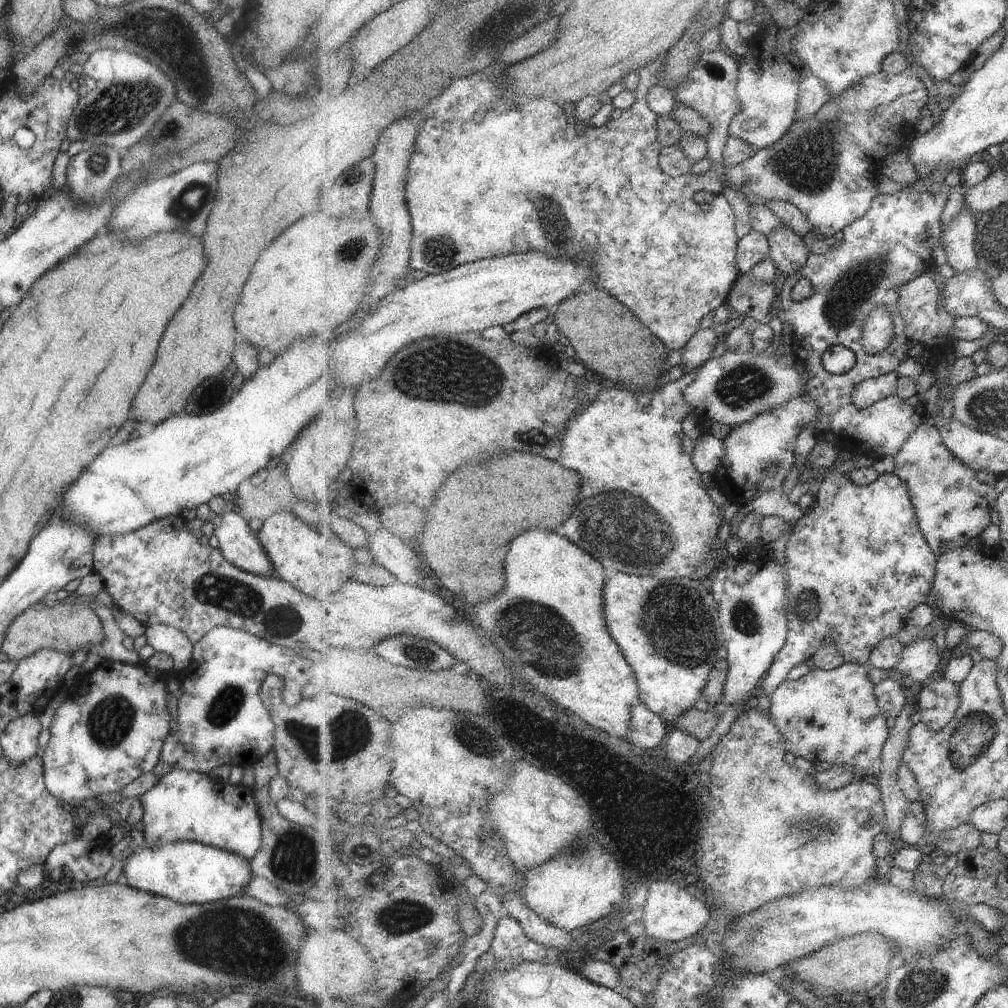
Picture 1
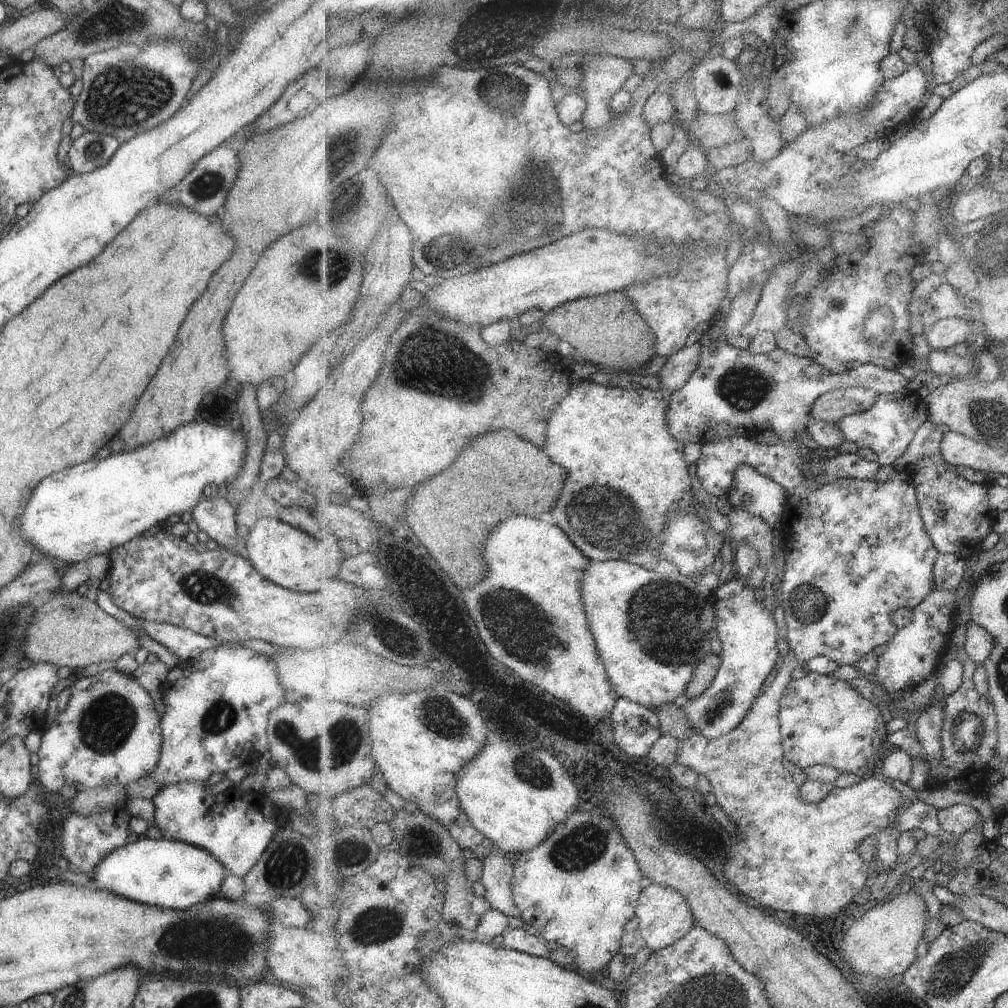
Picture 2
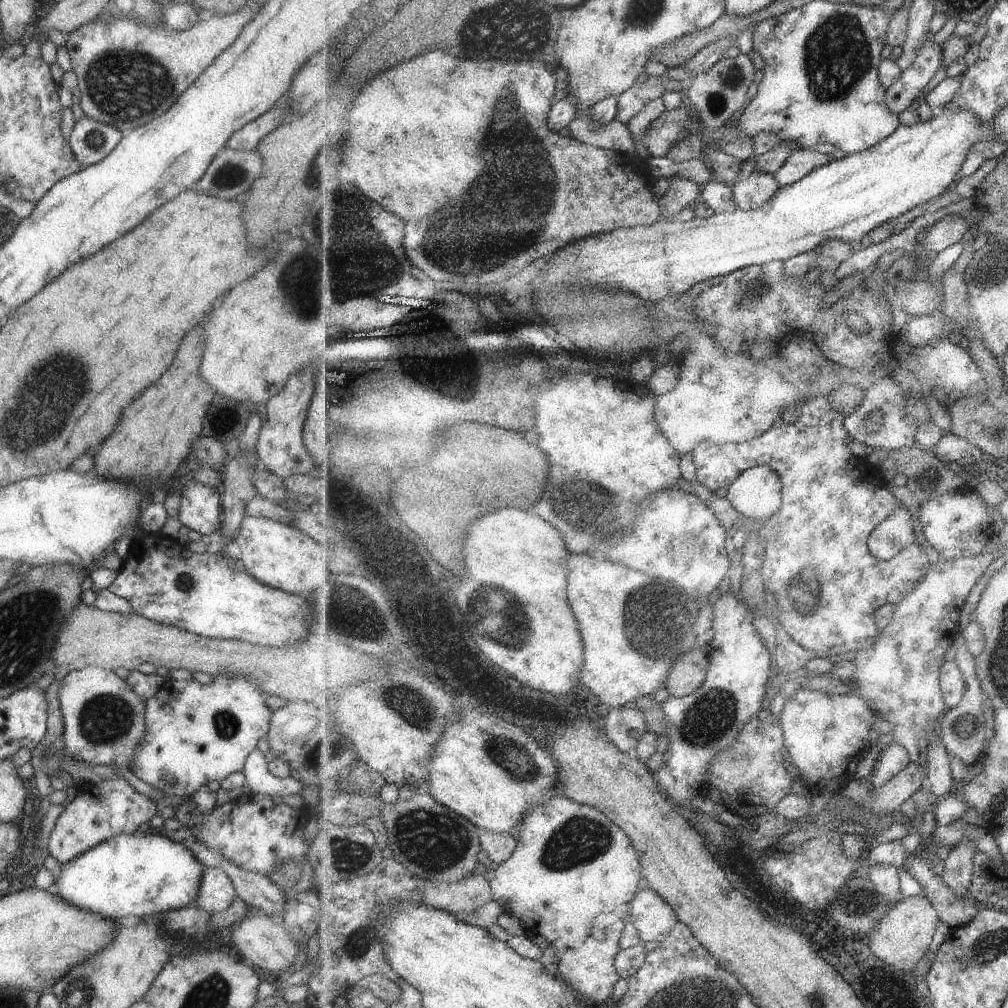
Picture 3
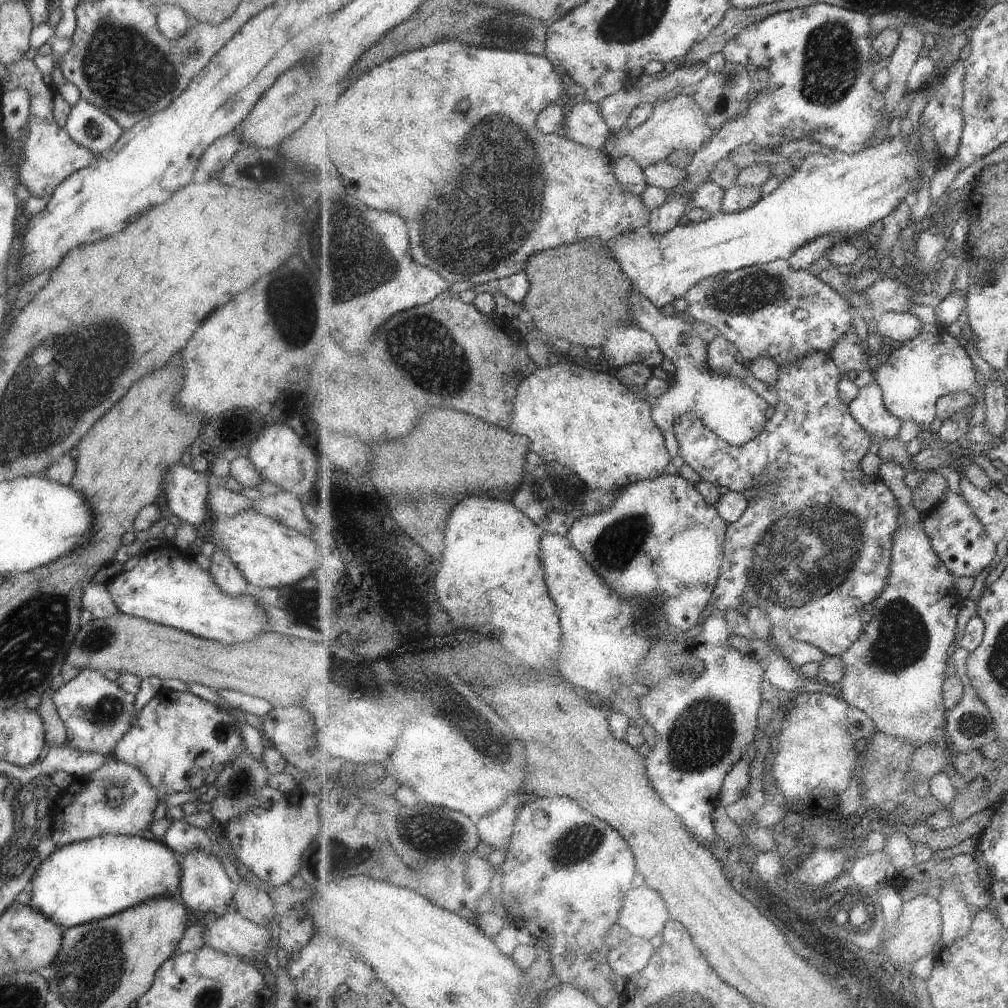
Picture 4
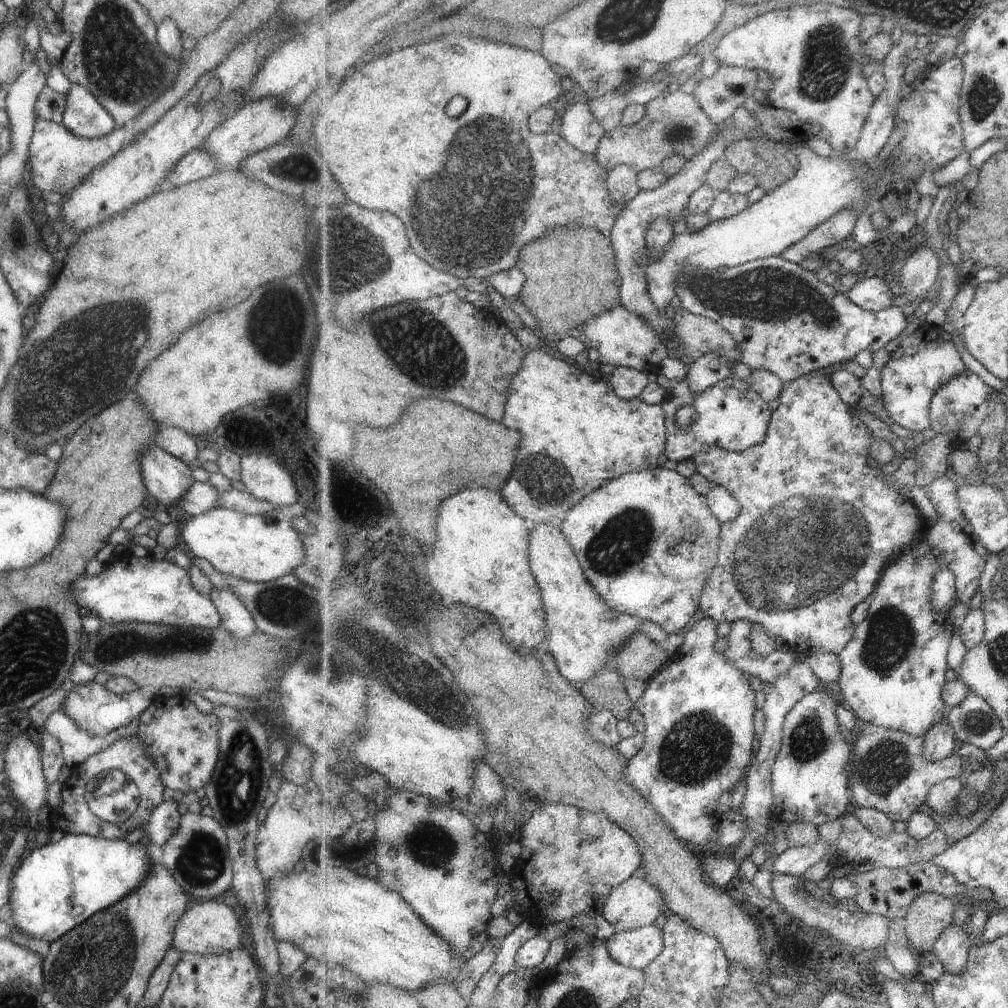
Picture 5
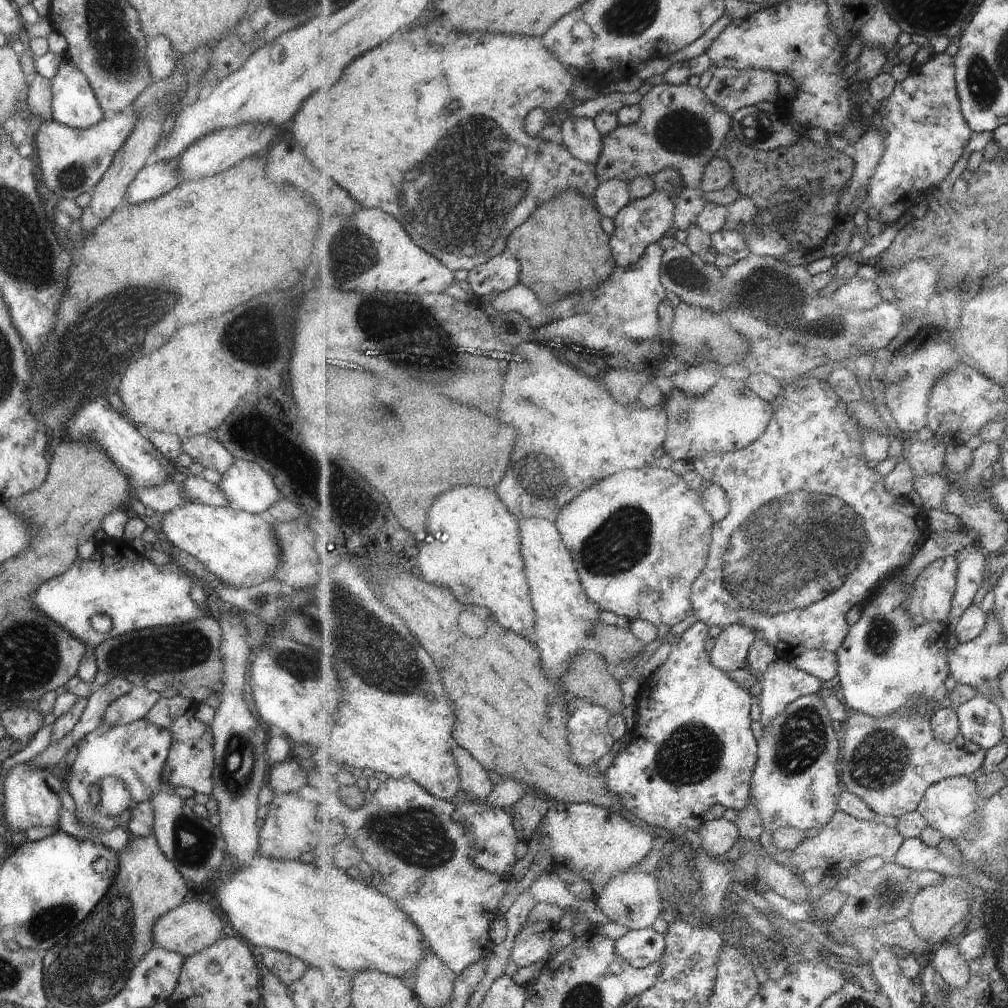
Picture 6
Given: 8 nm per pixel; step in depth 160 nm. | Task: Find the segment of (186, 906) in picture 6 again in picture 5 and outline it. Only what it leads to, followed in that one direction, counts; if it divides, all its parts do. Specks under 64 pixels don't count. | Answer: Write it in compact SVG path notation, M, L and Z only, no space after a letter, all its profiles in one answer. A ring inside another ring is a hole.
M198 900L187 907L180 919L175 923L171 946L183 953L198 955L218 955L231 952L241 947L241 927L231 908L219 900Z

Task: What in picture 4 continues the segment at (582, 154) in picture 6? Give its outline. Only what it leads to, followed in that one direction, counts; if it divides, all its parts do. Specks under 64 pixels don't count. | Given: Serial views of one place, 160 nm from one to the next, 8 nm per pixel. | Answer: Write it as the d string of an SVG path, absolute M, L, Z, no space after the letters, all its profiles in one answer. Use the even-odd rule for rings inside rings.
M574 100L566 120L565 136L590 149L603 150L605 148L611 127L602 115L599 102Z

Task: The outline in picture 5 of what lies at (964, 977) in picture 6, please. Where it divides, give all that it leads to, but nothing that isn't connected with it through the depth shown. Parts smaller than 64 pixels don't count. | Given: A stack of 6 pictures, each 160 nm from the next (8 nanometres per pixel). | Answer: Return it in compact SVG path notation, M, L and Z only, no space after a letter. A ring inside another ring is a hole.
M951 925L943 931L939 942L934 944L933 952L944 964L945 970L959 974L966 969L972 944L971 938L961 925Z

